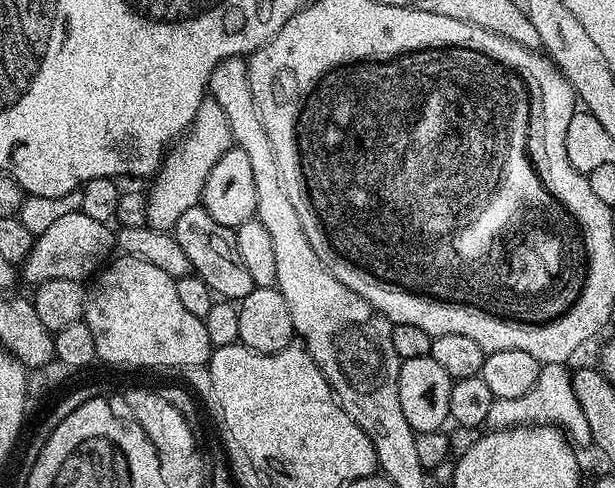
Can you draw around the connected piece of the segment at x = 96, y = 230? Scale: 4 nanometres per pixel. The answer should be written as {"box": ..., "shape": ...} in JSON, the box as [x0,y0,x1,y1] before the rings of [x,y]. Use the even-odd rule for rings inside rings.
{"box":[20,209,115,285],"shape":[[[79,209],[68,210],[57,222],[50,223],[49,229],[37,234],[33,240],[32,249],[28,252],[27,259],[21,264],[20,273],[30,282],[30,285],[37,285],[54,279],[70,279],[71,281],[83,282],[86,277],[91,278],[111,256],[111,249],[115,248],[115,232],[105,222],[91,219]]]}

